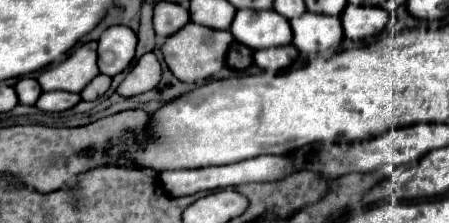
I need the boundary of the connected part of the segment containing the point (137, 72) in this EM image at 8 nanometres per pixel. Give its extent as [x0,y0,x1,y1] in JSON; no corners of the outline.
[118,53,162,97]

